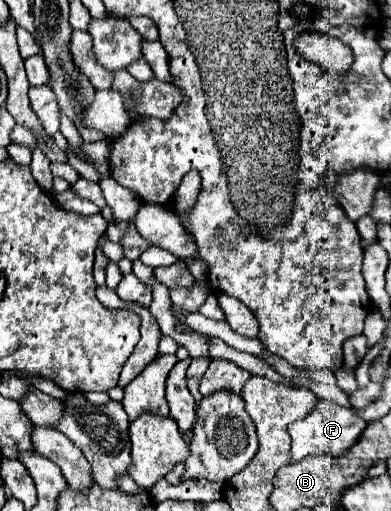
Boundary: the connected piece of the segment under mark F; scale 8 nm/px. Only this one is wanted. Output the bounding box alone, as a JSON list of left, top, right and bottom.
[288,400,366,462]

